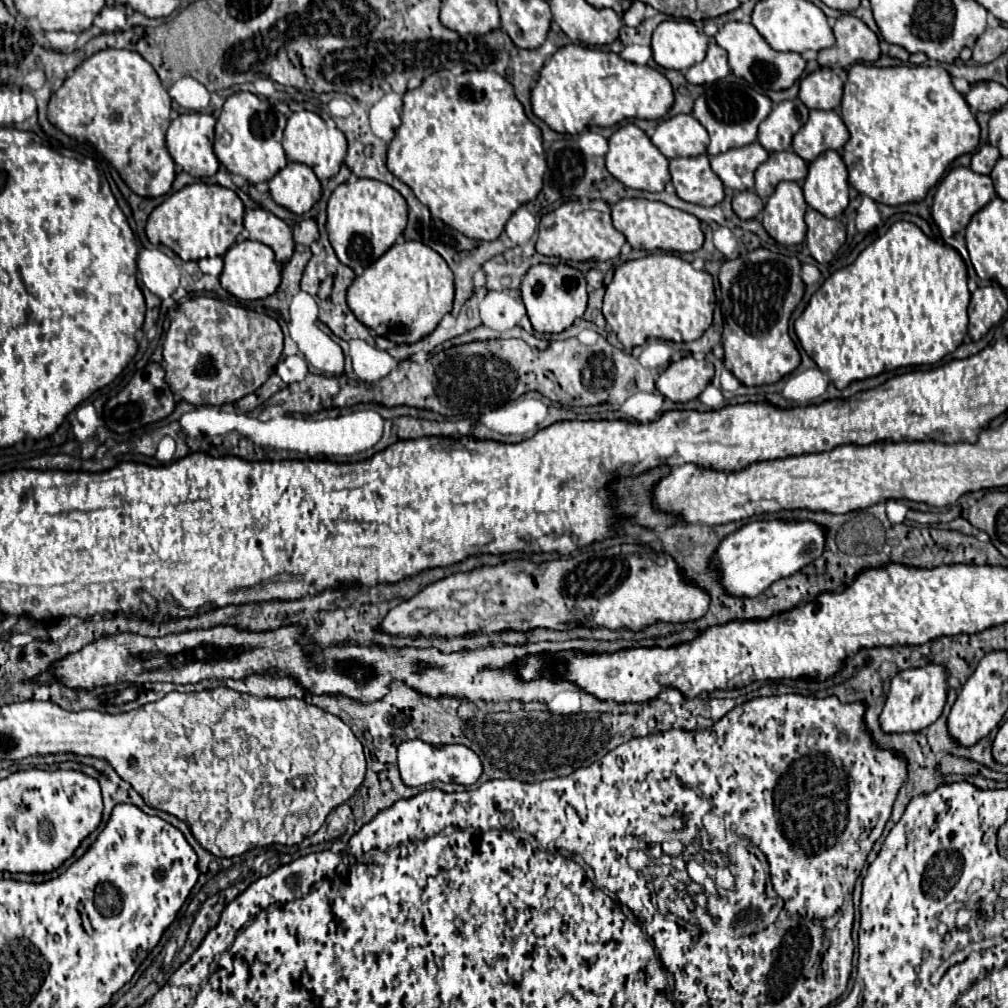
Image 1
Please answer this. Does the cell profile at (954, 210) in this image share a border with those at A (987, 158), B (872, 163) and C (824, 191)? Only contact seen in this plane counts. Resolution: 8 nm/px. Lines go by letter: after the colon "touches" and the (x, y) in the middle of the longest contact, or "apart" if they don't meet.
A: touches (978, 173)
B: touches (943, 175)
C: apart

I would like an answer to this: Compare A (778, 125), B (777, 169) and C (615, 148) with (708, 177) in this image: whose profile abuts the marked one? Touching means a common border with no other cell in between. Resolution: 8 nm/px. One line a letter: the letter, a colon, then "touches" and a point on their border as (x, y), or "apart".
A: apart
B: apart
C: touches (669, 171)

